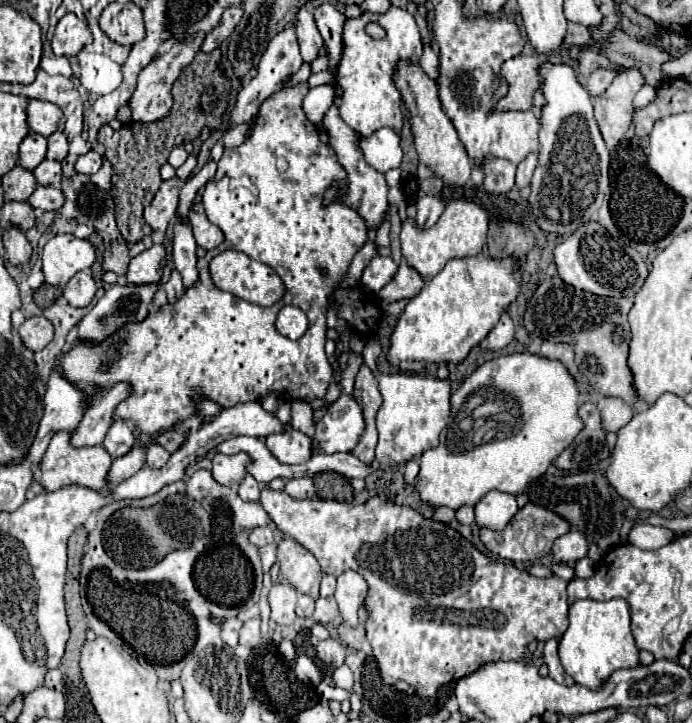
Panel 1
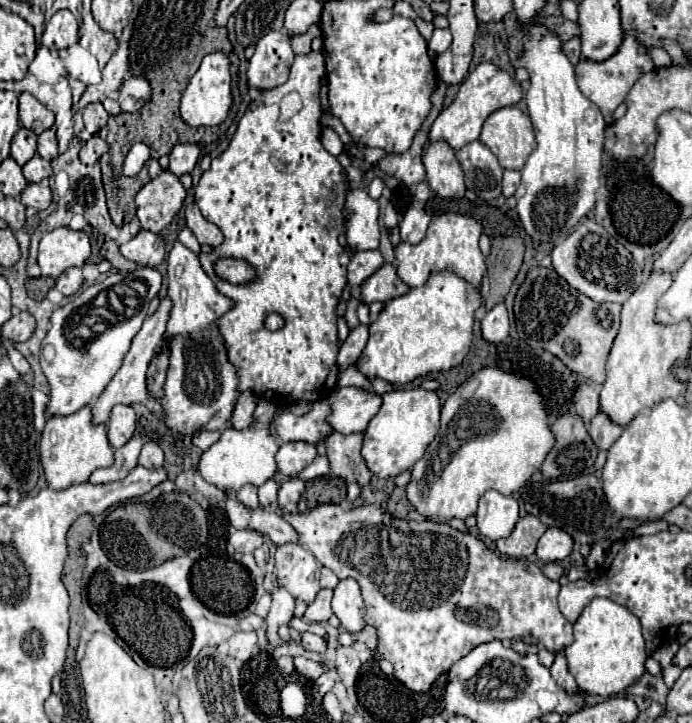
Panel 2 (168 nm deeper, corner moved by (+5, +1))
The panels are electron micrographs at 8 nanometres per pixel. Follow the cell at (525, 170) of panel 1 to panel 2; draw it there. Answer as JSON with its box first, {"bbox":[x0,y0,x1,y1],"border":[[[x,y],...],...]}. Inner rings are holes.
{"bbox":[503,171,521,197],"border":[[[505,171],[503,173],[503,195],[511,197],[515,193],[515,189],[517,189],[519,181],[521,181],[521,173],[519,171]]]}

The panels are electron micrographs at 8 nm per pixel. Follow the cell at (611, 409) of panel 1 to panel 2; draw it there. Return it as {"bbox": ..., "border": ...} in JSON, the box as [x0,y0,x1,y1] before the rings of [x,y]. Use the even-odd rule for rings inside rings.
{"bbox":[589,413,623,449],"border":[[[597,413],[597,417],[589,425],[589,435],[599,449],[609,449],[621,437],[621,431],[623,431],[623,427],[615,425],[603,413]]]}

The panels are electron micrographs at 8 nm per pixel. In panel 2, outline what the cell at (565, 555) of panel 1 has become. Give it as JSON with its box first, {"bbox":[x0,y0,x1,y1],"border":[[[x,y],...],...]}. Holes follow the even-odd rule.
{"bbox":[535,527,573,563],"border":[[[555,527],[553,529],[547,529],[539,543],[537,543],[537,551],[535,555],[543,561],[543,563],[549,563],[549,561],[563,561],[569,557],[573,549],[573,539],[571,535],[565,535],[565,531],[557,531]]]}

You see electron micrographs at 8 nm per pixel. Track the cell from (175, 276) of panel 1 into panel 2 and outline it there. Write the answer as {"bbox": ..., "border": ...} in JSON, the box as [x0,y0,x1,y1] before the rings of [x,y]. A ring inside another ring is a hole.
{"bbox":[93,297,171,423],"border":[[[165,297],[165,299],[161,299],[161,305],[159,305],[159,309],[155,311],[155,315],[151,315],[149,319],[145,319],[143,327],[141,327],[139,333],[133,337],[131,349],[129,349],[129,353],[125,355],[121,369],[115,373],[115,377],[109,381],[109,385],[105,387],[105,391],[99,395],[97,403],[93,405],[93,421],[95,421],[95,423],[105,423],[105,421],[109,419],[109,413],[111,413],[113,405],[117,405],[117,403],[127,403],[127,401],[143,403],[143,405],[147,405],[159,419],[163,417],[161,405],[147,395],[147,387],[143,387],[143,379],[145,379],[145,375],[147,375],[147,367],[149,367],[149,363],[151,363],[157,347],[159,347],[161,341],[163,341],[163,333],[165,333],[165,325],[167,325],[167,319],[169,319],[169,311],[171,311],[171,301],[169,301],[169,297]]]}

